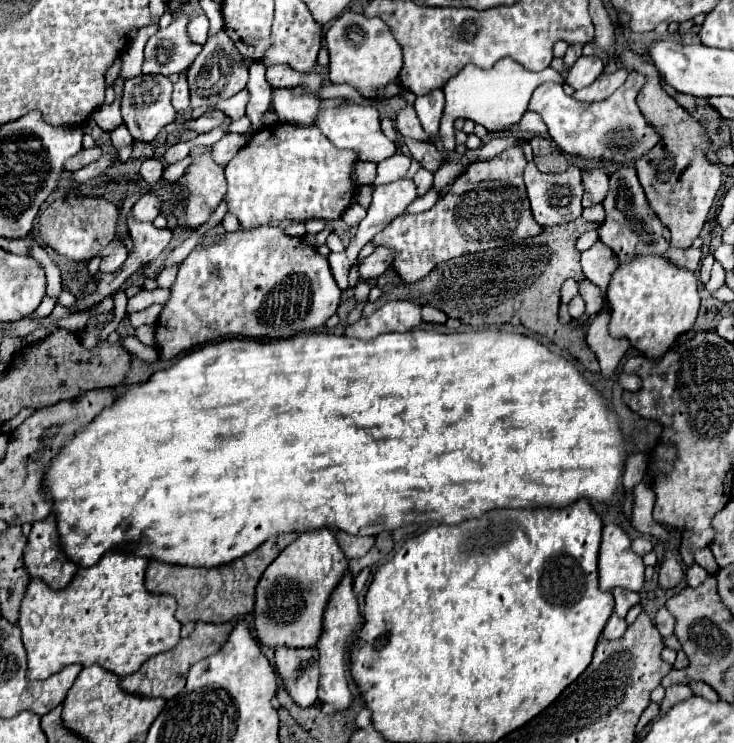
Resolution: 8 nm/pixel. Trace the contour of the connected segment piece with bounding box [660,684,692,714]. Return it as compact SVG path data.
M676 684L676 686L666 688L666 694L664 694L662 702L660 702L660 712L666 714L674 704L678 704L678 702L690 698L690 696L692 696L692 690L686 684Z

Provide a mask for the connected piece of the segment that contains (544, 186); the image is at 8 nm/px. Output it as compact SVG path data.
M530 160L524 168L524 182L530 198L532 216L540 226L554 226L572 222L582 214L583 207L580 204L584 193L584 186L580 180L580 170L576 166L568 166L568 170L560 174L542 174L536 164Z

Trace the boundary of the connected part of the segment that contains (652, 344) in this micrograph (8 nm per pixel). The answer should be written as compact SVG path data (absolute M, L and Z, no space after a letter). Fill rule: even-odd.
M632 256L628 262L620 262L618 270L612 274L606 300L612 308L612 336L628 338L630 344L646 356L660 358L674 344L678 334L694 326L700 308L698 278L696 272L678 268L666 256Z

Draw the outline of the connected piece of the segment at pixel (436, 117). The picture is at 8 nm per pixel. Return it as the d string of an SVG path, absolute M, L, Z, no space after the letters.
M434 90L426 96L418 96L414 102L414 108L418 112L418 118L422 122L424 132L434 138L440 128L440 120L444 114L444 94L442 90Z

